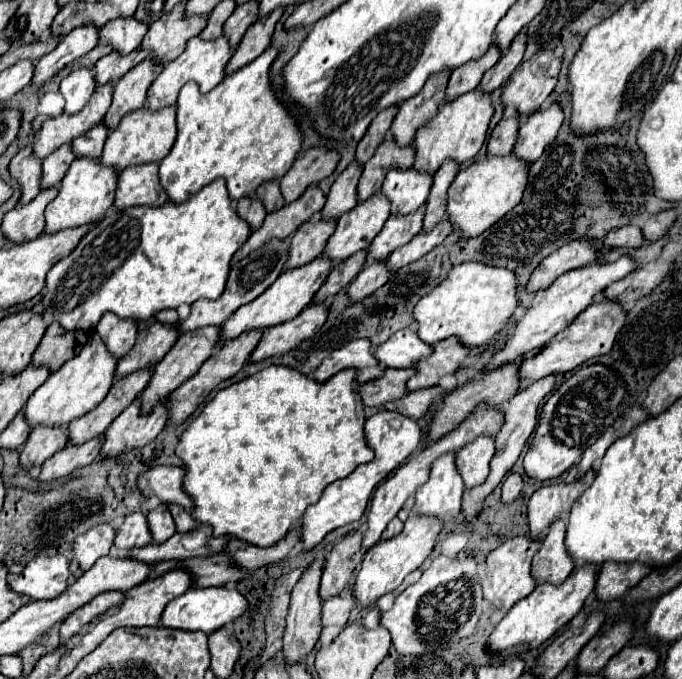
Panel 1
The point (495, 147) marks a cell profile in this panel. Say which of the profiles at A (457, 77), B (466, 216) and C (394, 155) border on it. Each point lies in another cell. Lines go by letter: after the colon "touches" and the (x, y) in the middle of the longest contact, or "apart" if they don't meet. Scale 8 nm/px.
A: apart
B: touches (499, 156)
C: apart

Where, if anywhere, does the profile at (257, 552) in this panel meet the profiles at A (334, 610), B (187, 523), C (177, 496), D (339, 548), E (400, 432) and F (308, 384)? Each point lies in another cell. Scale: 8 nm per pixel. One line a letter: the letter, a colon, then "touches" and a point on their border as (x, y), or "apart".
A: apart
B: apart
C: apart
D: apart
E: touches (300, 533)
F: touches (269, 545)

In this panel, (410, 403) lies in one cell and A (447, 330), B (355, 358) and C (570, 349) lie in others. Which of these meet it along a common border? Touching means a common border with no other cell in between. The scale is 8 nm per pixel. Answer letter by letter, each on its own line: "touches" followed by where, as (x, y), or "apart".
A: apart
B: apart
C: apart

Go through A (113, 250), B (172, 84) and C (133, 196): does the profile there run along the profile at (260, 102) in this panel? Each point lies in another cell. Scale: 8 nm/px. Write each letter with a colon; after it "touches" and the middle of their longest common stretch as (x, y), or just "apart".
A: touches (202, 188)
B: touches (198, 88)
C: touches (160, 183)

